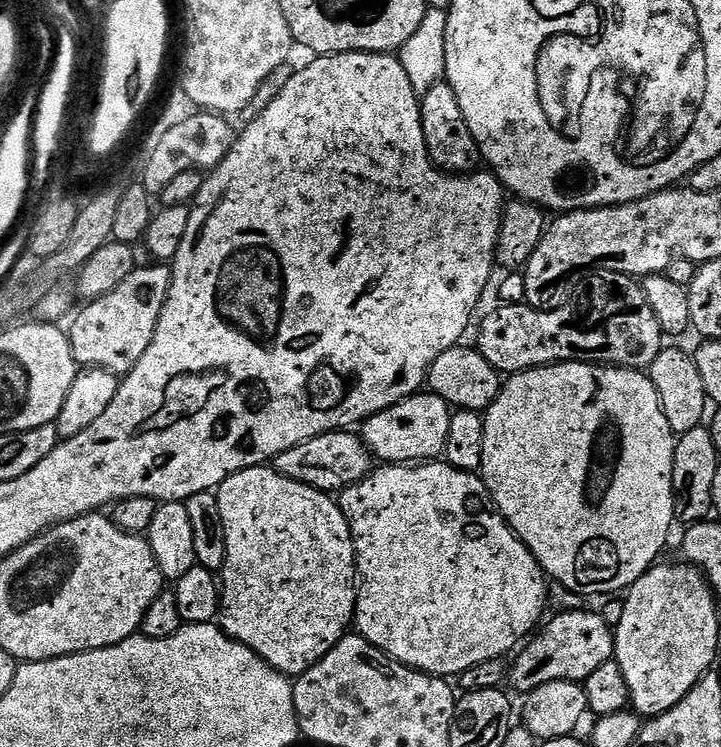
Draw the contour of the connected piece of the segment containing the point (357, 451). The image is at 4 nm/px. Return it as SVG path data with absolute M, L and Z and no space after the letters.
M341 430L327 432L318 438L310 438L304 444L294 446L282 454L278 454L274 467L278 474L291 480L301 480L320 492L339 493L352 484L364 479L374 468L374 457L355 431Z

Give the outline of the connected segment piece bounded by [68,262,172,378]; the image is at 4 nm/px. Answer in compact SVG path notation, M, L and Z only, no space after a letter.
M156 262L151 266L135 269L117 288L110 290L110 294L97 300L87 301L83 305L84 309L80 313L79 311L75 313L76 321L73 322L72 328L70 327L68 340L72 344L72 353L77 365L84 368L101 368L113 372L117 378L127 376L130 370L134 370L134 366L138 366L138 358L146 354L146 346L150 346L154 338L154 330L160 321L162 306L166 306L172 281L172 270L167 263Z

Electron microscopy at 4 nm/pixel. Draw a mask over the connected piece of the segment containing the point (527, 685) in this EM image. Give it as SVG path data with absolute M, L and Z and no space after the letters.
M599 611L560 612L550 620L519 649L520 657L513 668L511 665L510 684L512 680L520 694L533 692L538 686L546 686L546 682L583 682L598 670L598 666L613 659L616 650L614 630Z

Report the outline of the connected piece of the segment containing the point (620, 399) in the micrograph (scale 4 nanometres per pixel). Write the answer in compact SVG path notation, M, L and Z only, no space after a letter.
M576 360L563 364L545 364L543 368L531 368L509 375L503 381L498 398L483 413L483 417L484 441L478 475L504 520L512 527L516 537L528 547L530 554L534 554L545 576L555 583L557 580L568 592L608 598L631 588L634 582L638 582L638 578L642 578L642 574L650 571L653 564L661 559L660 551L668 544L672 523L678 520L674 490L674 454L678 437L670 430L670 422L666 422L658 390L654 390L654 382L647 371L614 368L606 364L579 364Z

